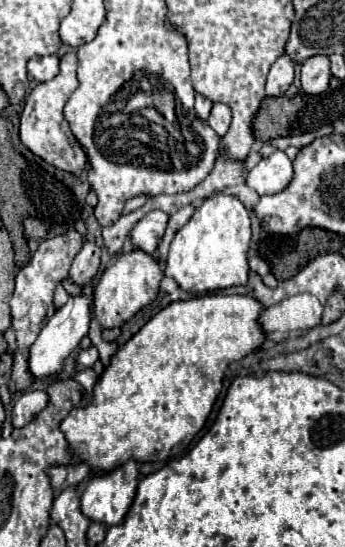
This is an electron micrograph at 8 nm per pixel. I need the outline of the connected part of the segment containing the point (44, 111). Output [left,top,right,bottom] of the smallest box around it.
[21,51,87,173]

